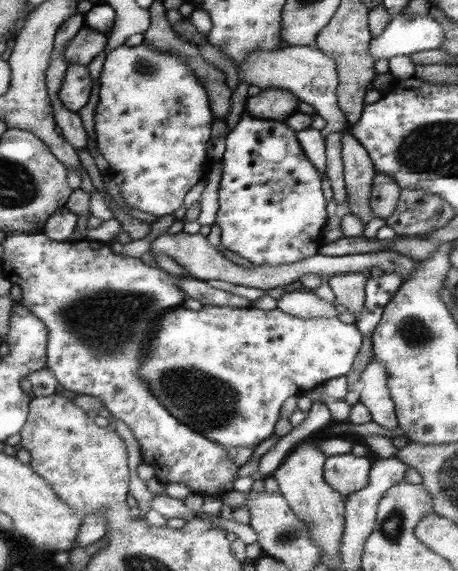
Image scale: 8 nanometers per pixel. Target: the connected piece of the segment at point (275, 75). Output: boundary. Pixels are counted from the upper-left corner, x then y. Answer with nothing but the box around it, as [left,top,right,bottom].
[232,45,350,134]

